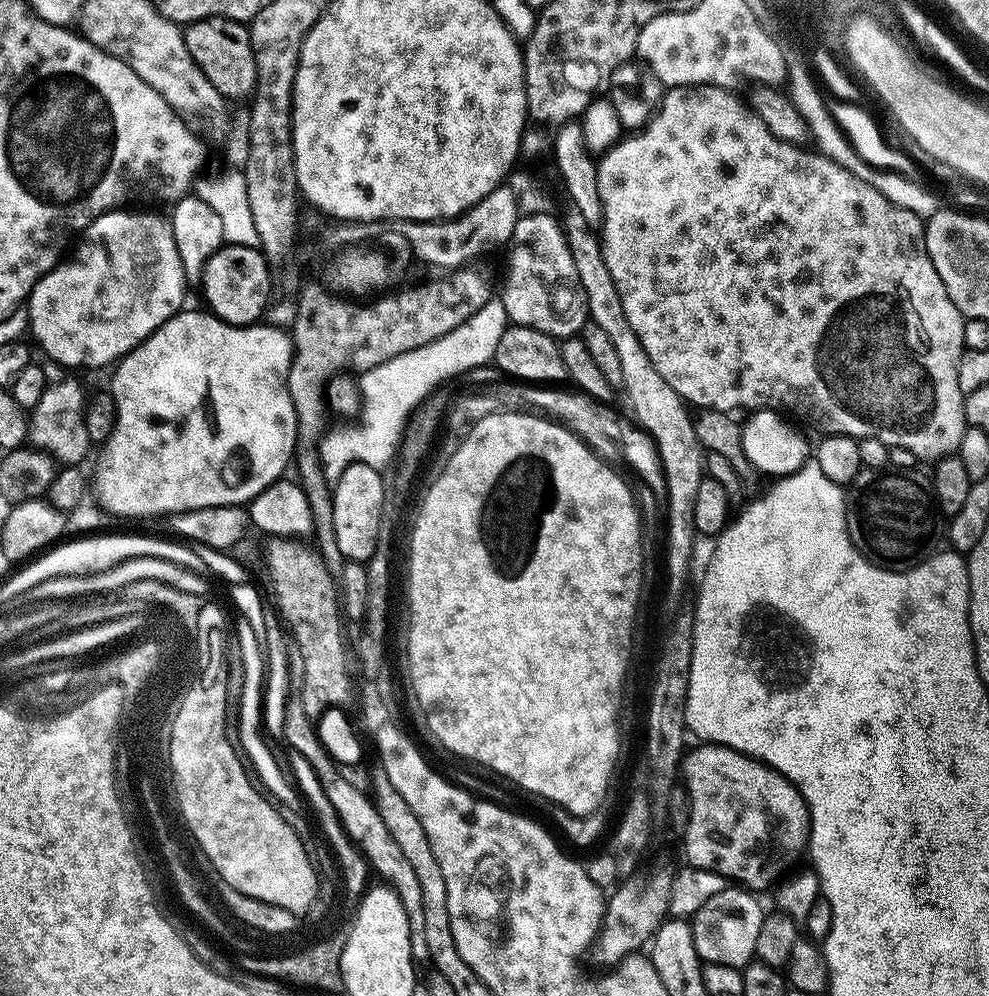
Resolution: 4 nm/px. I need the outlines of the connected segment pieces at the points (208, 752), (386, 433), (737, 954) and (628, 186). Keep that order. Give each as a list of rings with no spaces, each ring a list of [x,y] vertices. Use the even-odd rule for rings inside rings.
[[[212,672],[212,676],[208,676],[208,680],[204,680],[204,684],[200,684],[200,688],[196,688],[196,692],[192,692],[192,696],[182,698],[182,704],[178,709],[177,717],[174,718],[173,733],[170,734],[169,766],[172,771],[172,783],[175,784],[177,802],[181,806],[181,814],[185,823],[188,824],[189,831],[192,832],[193,837],[200,844],[200,848],[208,856],[209,862],[213,864],[214,869],[230,886],[241,891],[242,894],[249,895],[250,898],[273,903],[274,906],[285,907],[286,910],[297,914],[304,914],[317,900],[317,892],[320,888],[316,870],[311,864],[311,858],[308,856],[309,849],[306,847],[305,841],[300,840],[298,834],[294,834],[294,830],[290,830],[290,826],[286,826],[286,822],[282,822],[282,814],[278,814],[275,803],[264,792],[254,790],[254,786],[250,786],[250,782],[246,779],[246,774],[242,770],[242,762],[238,762],[238,757],[234,754],[234,746],[230,746],[230,741],[226,738],[227,673]]]
[[[493,298],[482,306],[482,310],[470,314],[462,326],[454,326],[450,334],[442,334],[442,338],[426,346],[406,350],[406,354],[398,354],[398,358],[390,358],[390,362],[382,362],[359,373],[362,419],[358,423],[361,424],[354,428],[340,428],[337,432],[329,431],[323,437],[323,463],[335,470],[350,464],[365,464],[377,470],[384,470],[388,463],[391,465],[397,459],[404,427],[408,425],[412,411],[439,389],[444,384],[443,380],[460,376],[471,368],[480,368],[487,360],[489,363],[496,355],[498,341],[509,326],[503,299]]]
[[[726,886],[723,892],[714,894],[709,901],[697,907],[691,919],[695,950],[701,961],[743,969],[753,961],[758,935],[764,921],[765,911],[747,889]]]
[[[693,84],[686,88],[669,88],[665,91],[659,108],[652,113],[652,119],[643,128],[617,140],[607,152],[595,161],[598,197],[601,198],[601,210],[603,212],[603,223],[598,232],[600,249],[604,255],[606,270],[610,270],[610,278],[614,278],[614,286],[618,286],[618,298],[622,298],[622,310],[626,310],[626,318],[630,322],[630,326],[634,326],[634,334],[638,334],[638,342],[642,342],[642,350],[646,350],[646,354],[650,354],[650,362],[654,362],[654,370],[658,370],[658,374],[662,374],[662,378],[666,378],[666,382],[670,382],[670,386],[674,386],[674,390],[681,399],[691,405],[693,409],[696,407],[696,410],[711,410],[729,414],[735,413],[735,408],[775,410],[781,414],[793,412],[798,419],[805,420],[812,428],[817,428],[820,434],[857,438],[873,436],[888,445],[889,448],[906,446],[906,450],[910,450],[920,462],[924,462],[924,460],[935,462],[941,456],[953,455],[959,449],[966,427],[964,423],[964,398],[966,394],[958,386],[958,366],[966,351],[962,338],[966,318],[961,314],[960,308],[954,306],[950,294],[946,294],[946,286],[942,282],[942,278],[938,278],[938,270],[934,266],[934,262],[930,262],[925,221],[921,217],[915,216],[910,210],[902,210],[902,206],[890,202],[890,198],[882,198],[882,194],[878,194],[878,190],[874,190],[874,186],[862,182],[862,178],[854,178],[854,174],[850,174],[850,170],[838,166],[838,162],[834,162],[829,156],[821,156],[816,150],[807,152],[809,150],[807,147],[787,144],[774,138],[774,134],[770,134],[766,122],[762,122],[762,118],[758,118],[751,107],[745,101],[743,104],[736,96],[739,95],[735,91],[719,88],[713,84]]]

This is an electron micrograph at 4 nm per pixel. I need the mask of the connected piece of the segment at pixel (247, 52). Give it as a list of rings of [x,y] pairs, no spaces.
[[[211,16],[187,25],[184,30],[184,41],[195,64],[225,99],[234,100],[253,95],[257,82],[257,64],[254,62],[247,25],[221,16]]]

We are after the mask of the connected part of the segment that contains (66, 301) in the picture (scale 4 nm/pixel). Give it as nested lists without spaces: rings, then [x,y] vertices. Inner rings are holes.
[[[117,210],[99,216],[82,233],[83,239],[92,244],[82,245],[73,254],[72,260],[65,259],[57,264],[32,287],[32,295],[26,301],[32,336],[56,364],[65,364],[68,368],[115,365],[121,356],[133,352],[143,340],[154,334],[154,330],[161,328],[185,307],[186,281],[182,258],[178,258],[178,246],[174,242],[171,219],[156,212],[128,211],[132,210]]]

